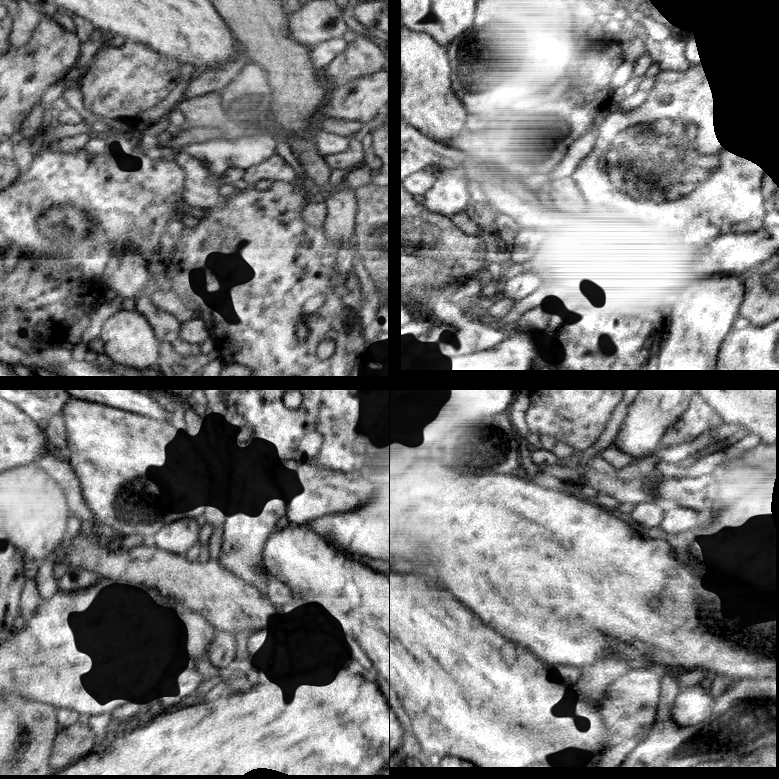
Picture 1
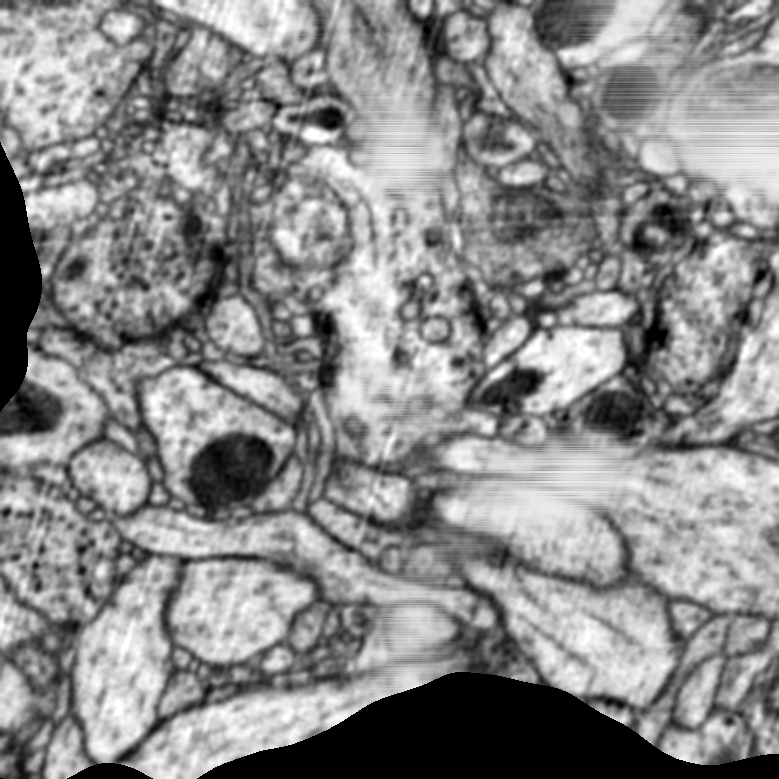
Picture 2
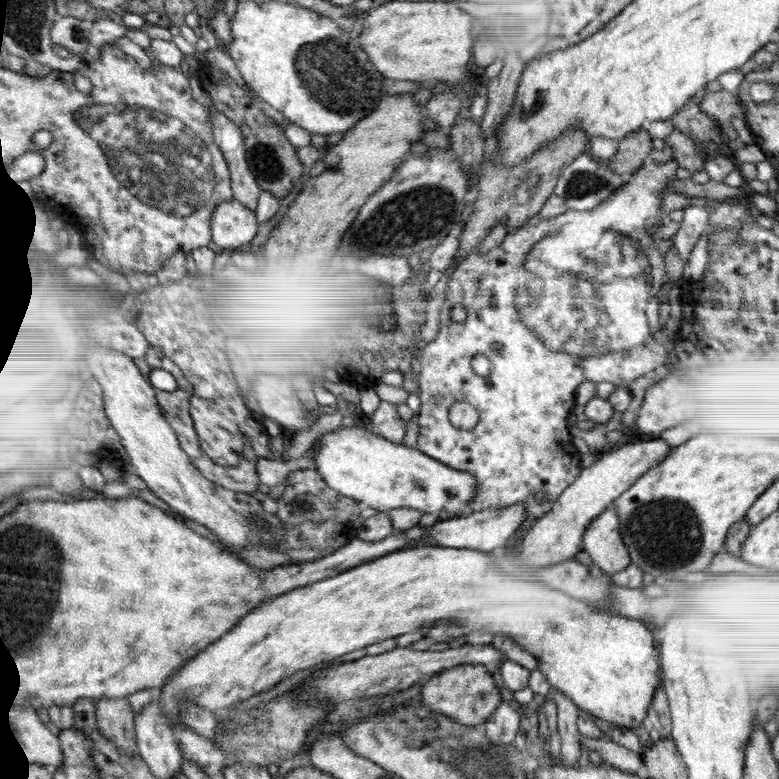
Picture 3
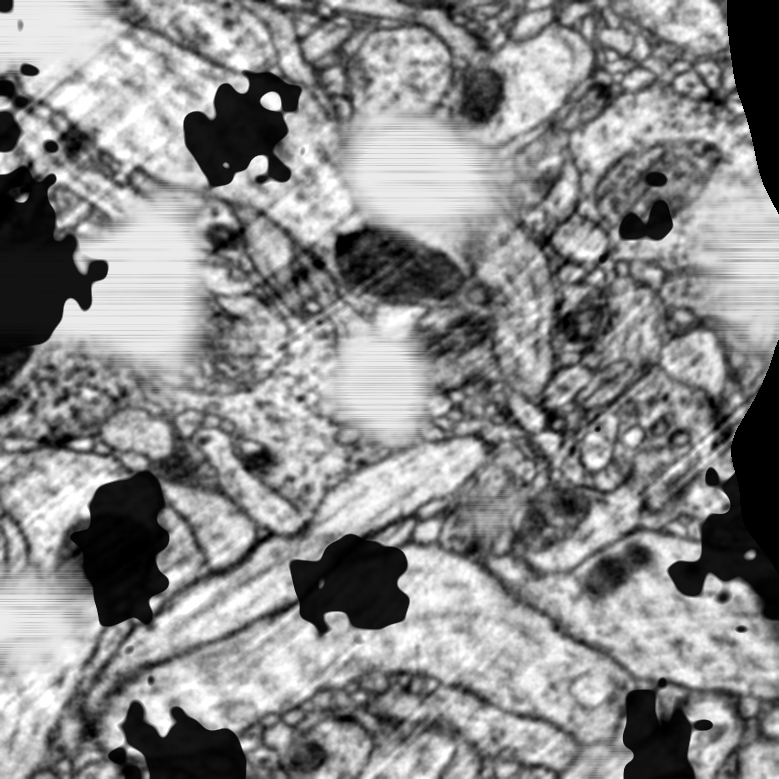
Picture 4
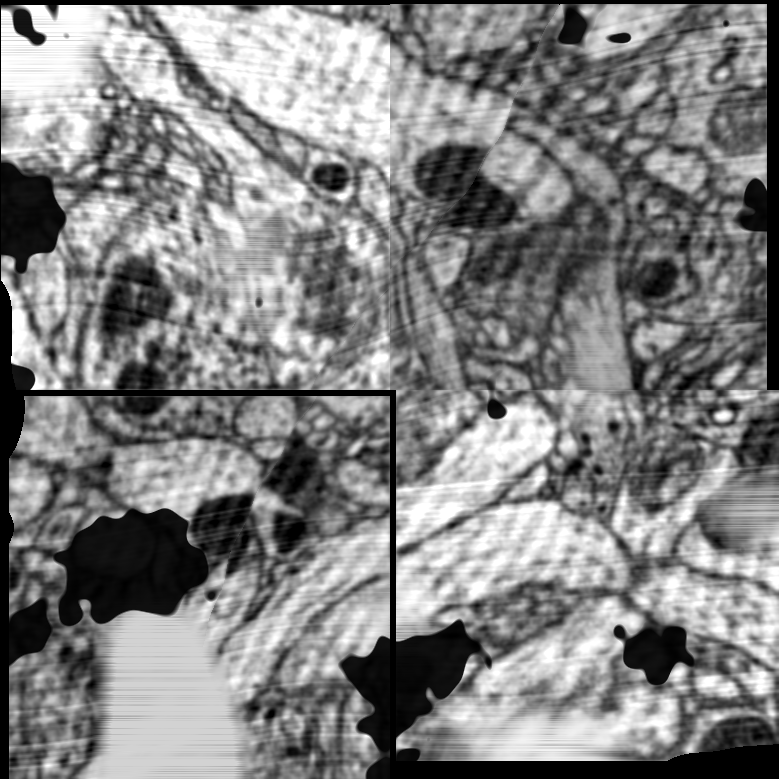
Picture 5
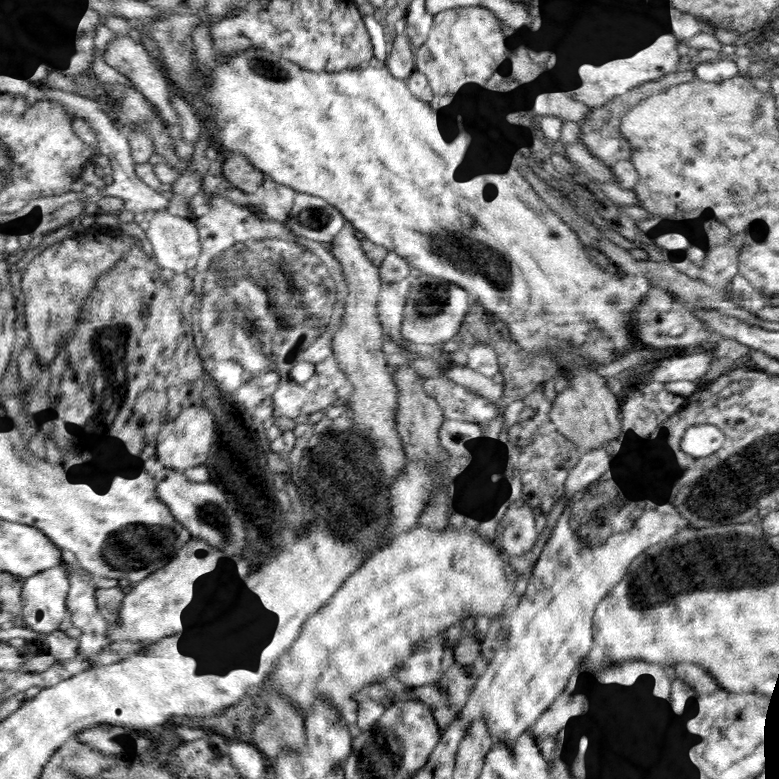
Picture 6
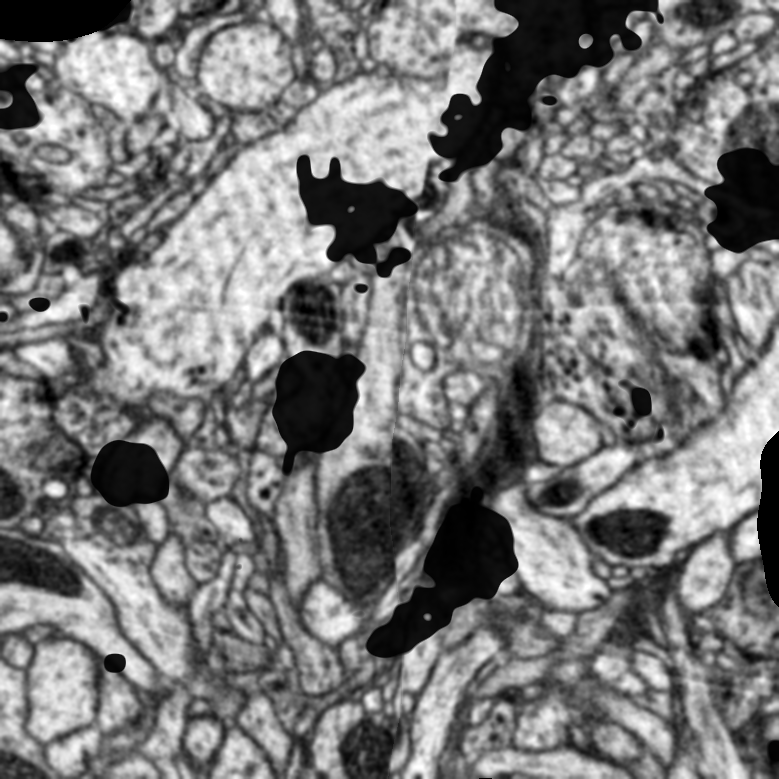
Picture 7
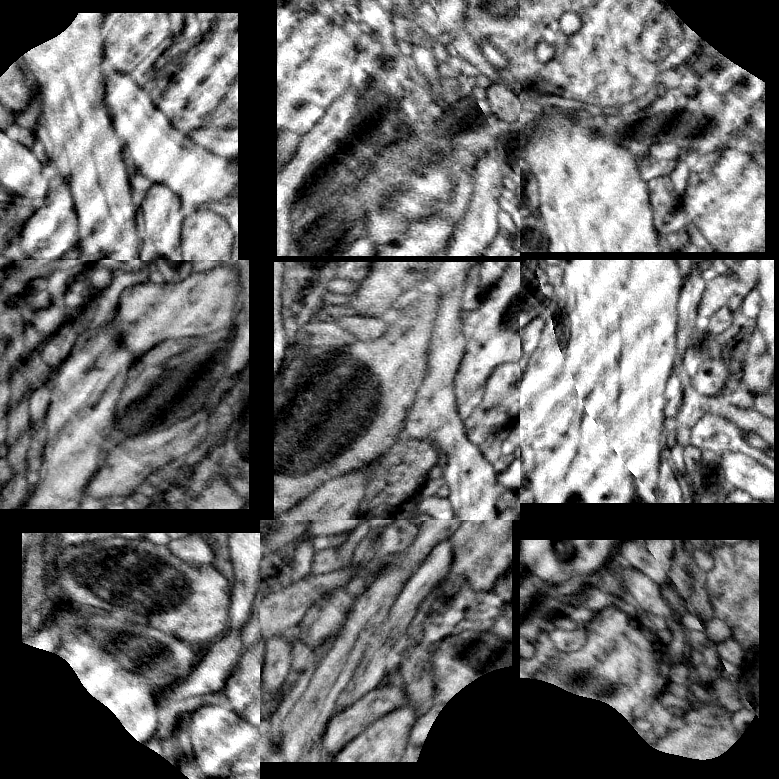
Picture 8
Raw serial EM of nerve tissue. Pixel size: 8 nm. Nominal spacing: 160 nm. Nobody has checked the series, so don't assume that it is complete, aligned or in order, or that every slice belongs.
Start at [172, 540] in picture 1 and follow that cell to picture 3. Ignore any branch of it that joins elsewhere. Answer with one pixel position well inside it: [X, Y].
[603, 538]

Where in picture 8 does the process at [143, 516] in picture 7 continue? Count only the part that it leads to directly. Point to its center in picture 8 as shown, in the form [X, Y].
[369, 673]

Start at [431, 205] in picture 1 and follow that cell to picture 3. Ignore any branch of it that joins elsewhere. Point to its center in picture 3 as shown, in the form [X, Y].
[394, 271]

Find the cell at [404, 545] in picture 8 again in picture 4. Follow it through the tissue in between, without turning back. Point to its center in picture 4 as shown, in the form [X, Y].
[457, 532]

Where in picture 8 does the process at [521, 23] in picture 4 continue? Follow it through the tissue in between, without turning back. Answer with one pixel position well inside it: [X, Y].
[716, 293]

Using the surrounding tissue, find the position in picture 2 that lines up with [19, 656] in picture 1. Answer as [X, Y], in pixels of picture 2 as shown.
[125, 616]

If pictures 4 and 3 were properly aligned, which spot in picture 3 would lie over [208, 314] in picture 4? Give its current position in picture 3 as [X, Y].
[585, 272]

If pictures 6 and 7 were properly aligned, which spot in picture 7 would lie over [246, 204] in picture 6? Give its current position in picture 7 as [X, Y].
[499, 181]

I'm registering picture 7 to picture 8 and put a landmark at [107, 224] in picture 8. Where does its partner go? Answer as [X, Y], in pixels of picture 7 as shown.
[681, 501]

